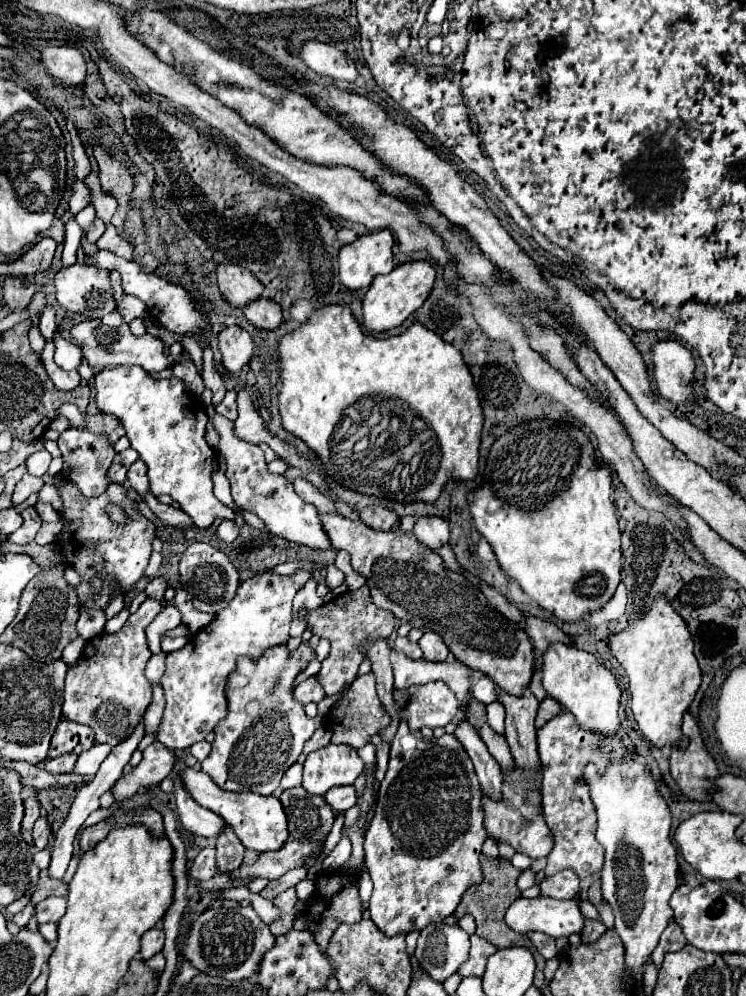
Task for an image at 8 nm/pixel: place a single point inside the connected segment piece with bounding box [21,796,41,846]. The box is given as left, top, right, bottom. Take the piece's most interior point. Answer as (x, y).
(32, 812)

